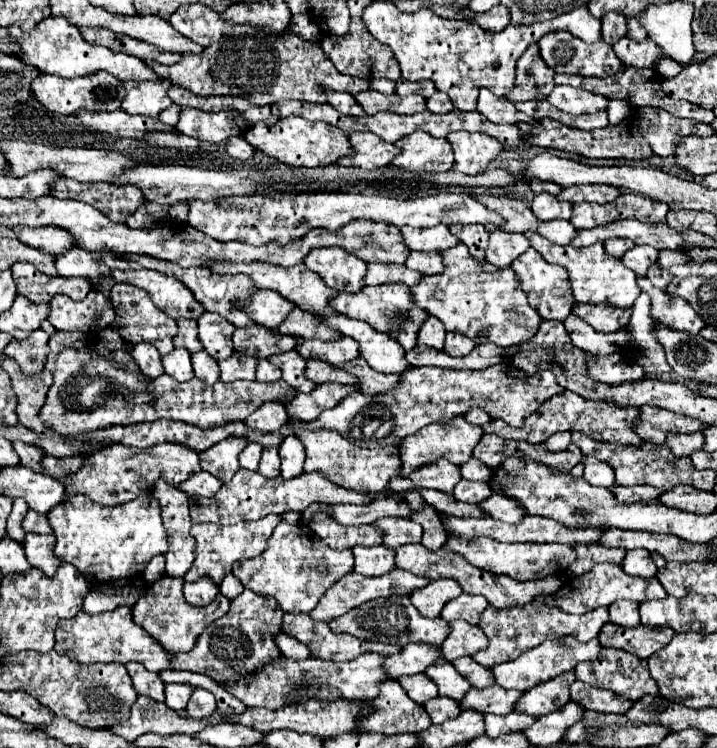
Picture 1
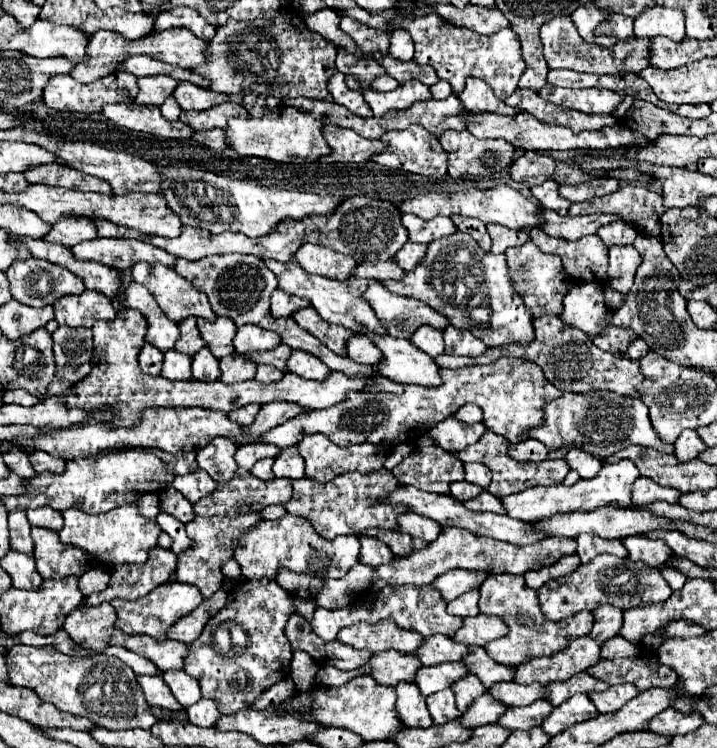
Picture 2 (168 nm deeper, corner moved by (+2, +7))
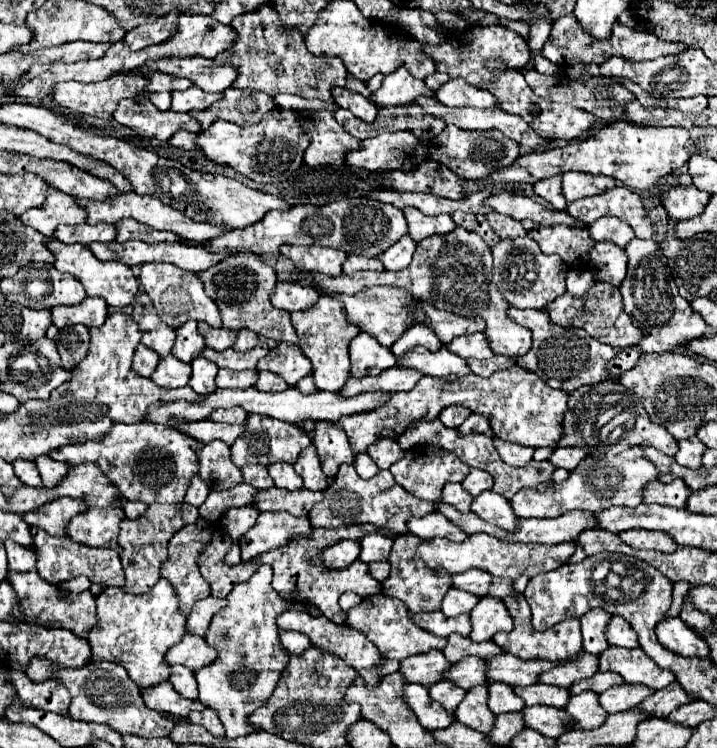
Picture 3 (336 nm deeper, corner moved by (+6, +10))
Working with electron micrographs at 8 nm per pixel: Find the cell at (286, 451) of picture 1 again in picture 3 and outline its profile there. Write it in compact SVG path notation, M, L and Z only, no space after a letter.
M277 462L277 464L269 464L267 470L269 470L269 476L273 478L277 488L285 488L285 490L301 490L303 488L303 480L293 470L291 464Z

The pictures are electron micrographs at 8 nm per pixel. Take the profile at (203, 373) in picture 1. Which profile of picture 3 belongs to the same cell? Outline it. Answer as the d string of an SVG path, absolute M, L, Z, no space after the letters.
M197 356L193 362L193 374L189 380L189 386L197 392L197 394L211 394L217 390L215 386L215 376L217 376L217 366L209 360L205 360L203 356Z

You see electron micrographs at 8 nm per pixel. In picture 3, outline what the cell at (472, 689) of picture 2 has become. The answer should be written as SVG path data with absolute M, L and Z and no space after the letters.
M475 686L473 690L469 690L463 702L455 710L457 720L461 720L461 724L477 732L489 732L489 728L493 728L495 724L495 716L493 712L489 712L487 696L489 694L485 686Z

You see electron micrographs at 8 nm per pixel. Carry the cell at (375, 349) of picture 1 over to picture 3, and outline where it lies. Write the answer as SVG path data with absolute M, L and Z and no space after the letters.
M441 346L435 352L431 352L427 348L413 348L397 364L403 368L415 368L427 376L445 378L445 380L453 380L453 378L471 374L467 360L461 360L461 356L449 352L447 346Z

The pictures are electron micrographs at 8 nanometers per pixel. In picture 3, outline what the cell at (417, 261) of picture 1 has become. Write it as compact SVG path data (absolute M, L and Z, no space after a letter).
M403 236L397 244L387 248L385 252L381 252L381 256L377 256L377 258L383 262L385 270L403 270L405 266L409 266L415 246L417 244L409 236Z

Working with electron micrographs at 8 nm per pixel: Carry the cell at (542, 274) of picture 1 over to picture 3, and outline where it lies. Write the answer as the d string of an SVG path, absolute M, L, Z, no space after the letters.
M529 238L499 240L493 248L493 282L511 306L517 308L545 308L557 296L565 294L565 276L569 266L565 266L559 256L547 256Z

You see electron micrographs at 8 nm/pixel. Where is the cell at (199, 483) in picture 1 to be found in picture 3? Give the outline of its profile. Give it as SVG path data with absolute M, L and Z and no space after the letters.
M197 474L197 476L193 476L193 480L191 480L191 486L189 486L187 496L185 496L185 502L199 508L199 506L205 502L207 494L209 494L209 488L207 488L207 484L205 484L205 482L199 478L199 474Z

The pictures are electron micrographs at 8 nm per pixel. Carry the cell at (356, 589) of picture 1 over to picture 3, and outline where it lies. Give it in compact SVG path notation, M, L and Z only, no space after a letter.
M471 534L461 544L445 540L445 538L433 538L433 540L423 542L419 546L419 556L431 568L443 568L451 574L467 572L471 568L479 568L479 570L485 570L493 576L513 578L513 580L519 578L521 574L533 578L537 574L555 570L557 566L563 566L573 556L573 552L575 552L573 542L563 542L563 544L555 544L555 546L547 546L547 544L513 544L513 542L493 538L489 534Z

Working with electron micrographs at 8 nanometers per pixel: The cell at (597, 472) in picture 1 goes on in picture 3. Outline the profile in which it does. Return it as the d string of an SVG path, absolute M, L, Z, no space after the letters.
M555 448L553 454L549 456L549 462L555 468L565 468L565 470L573 470L577 468L577 464L585 458L585 452L581 448Z

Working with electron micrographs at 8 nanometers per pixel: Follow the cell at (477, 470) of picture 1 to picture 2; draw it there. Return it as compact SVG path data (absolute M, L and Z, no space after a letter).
M465 463L465 481L485 489L491 483L491 471L481 463Z

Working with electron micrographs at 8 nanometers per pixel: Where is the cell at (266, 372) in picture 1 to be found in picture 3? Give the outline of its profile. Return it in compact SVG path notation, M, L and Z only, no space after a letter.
M259 372L259 380L257 380L255 388L261 392L283 392L289 386L285 384L285 380L281 380L281 376L277 376L273 372Z

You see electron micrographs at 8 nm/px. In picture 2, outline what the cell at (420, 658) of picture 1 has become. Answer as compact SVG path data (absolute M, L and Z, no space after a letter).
M431 635L423 639L415 653L423 665L439 665L445 661L461 661L461 657L467 653L467 647L453 643L445 635Z

